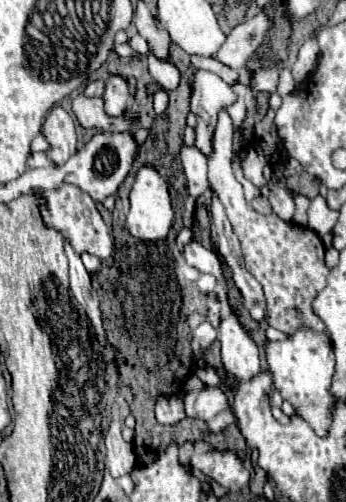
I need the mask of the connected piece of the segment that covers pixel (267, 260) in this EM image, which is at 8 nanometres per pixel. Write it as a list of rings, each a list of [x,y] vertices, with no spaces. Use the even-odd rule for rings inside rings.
[[[222,110],[218,114],[218,122],[212,136],[212,154],[208,156],[208,180],[212,190],[216,190],[220,202],[224,204],[234,234],[242,244],[248,272],[264,286],[264,296],[268,304],[266,320],[270,326],[286,334],[294,334],[298,328],[326,332],[322,320],[318,320],[312,310],[312,302],[318,292],[326,288],[326,278],[330,272],[324,264],[324,244],[320,236],[306,226],[286,222],[276,214],[260,214],[248,206],[242,184],[234,178],[232,170],[232,138],[232,118],[226,110]]]

